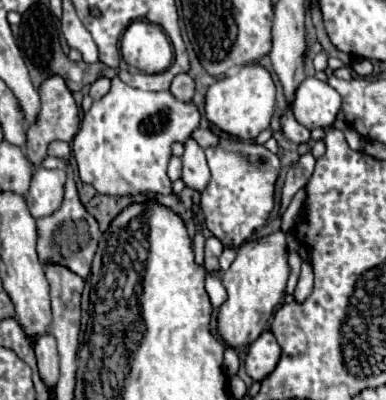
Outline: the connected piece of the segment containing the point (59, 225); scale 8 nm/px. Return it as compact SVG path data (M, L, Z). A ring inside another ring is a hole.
M67 166L67 186L65 186L65 200L61 208L51 216L37 220L37 254L41 264L65 266L73 270L73 274L87 280L87 276L91 274L91 262L97 250L97 242L101 238L101 230L99 230L99 222L81 204L73 174L75 174L73 168Z

